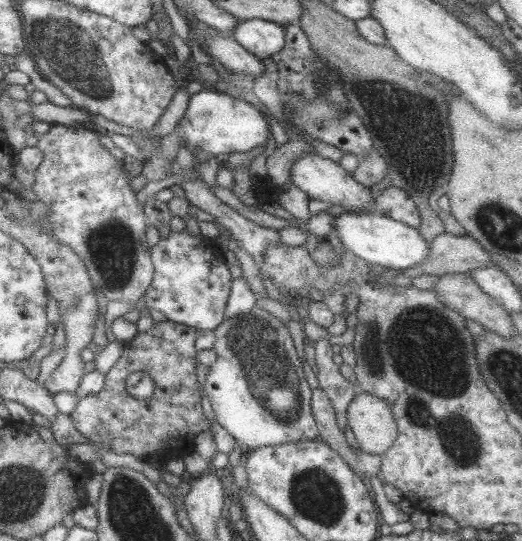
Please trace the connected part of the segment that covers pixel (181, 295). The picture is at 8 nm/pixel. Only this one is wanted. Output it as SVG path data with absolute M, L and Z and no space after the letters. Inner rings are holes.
M170 231L166 238L159 238L149 254L154 271L152 281L145 291L144 307L160 311L165 320L173 323L180 323L196 330L214 330L223 321L232 280L225 264L226 256L213 241L204 240L200 235L189 235L186 231Z

